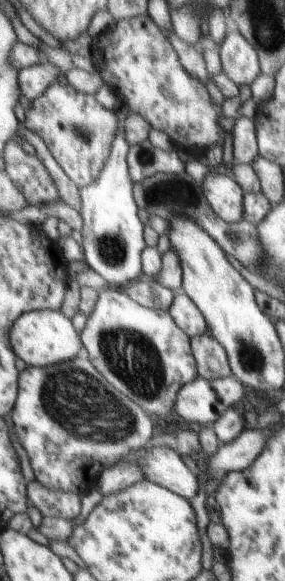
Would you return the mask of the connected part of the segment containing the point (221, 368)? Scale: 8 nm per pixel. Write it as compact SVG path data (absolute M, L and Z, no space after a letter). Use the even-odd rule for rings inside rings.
M208 334L194 336L191 340L193 355L197 358L197 366L201 378L218 379L233 377L227 353L218 340L208 336Z

